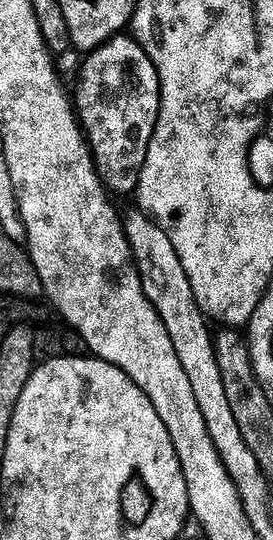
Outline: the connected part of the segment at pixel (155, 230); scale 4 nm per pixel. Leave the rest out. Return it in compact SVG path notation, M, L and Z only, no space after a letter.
M143 211L138 212L126 214L123 229L127 233L145 295L149 303L153 303L157 315L161 315L161 323L165 323L169 339L173 339L177 359L181 359L181 367L185 367L185 375L189 375L193 393L219 393L221 367L217 367L215 339L213 329L210 329L212 326L199 310L189 275L185 275L185 267L182 266L169 235L154 217Z

